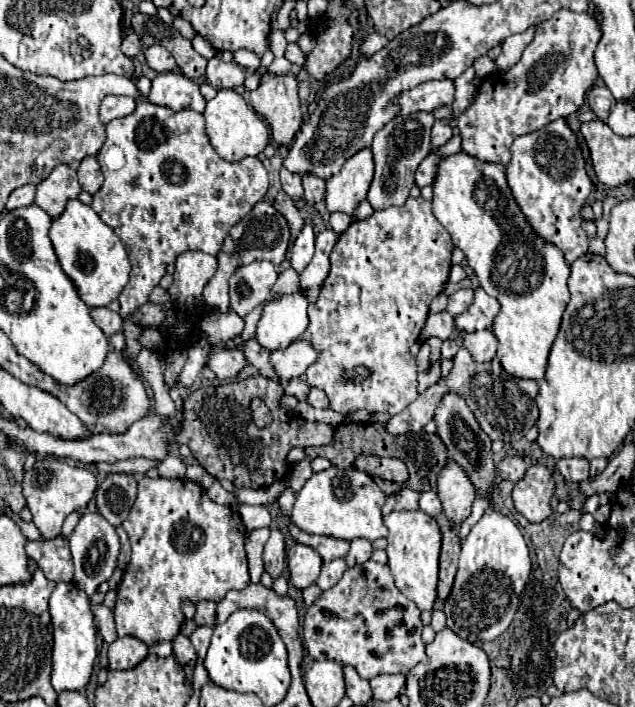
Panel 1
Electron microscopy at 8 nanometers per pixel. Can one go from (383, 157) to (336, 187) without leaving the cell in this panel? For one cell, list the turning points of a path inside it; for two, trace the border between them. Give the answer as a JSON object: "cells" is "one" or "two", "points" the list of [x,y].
{"cells":"two","points":[[366,200],[375,173],[374,154],[372,153],[371,148]]}

